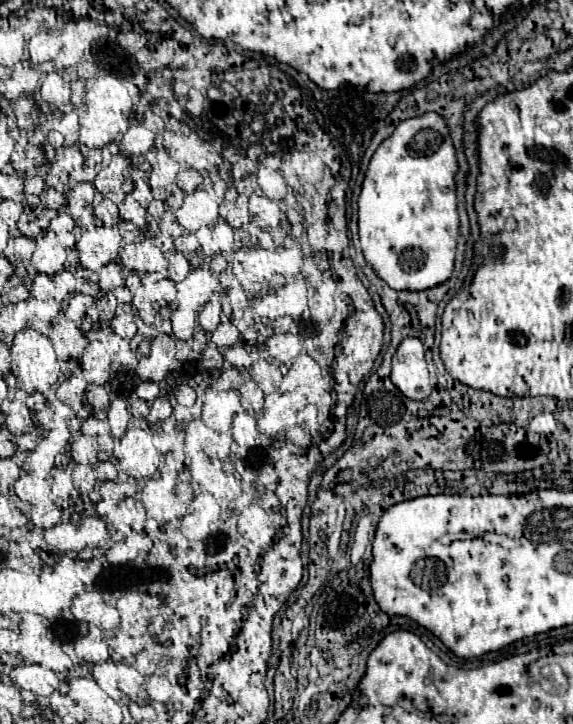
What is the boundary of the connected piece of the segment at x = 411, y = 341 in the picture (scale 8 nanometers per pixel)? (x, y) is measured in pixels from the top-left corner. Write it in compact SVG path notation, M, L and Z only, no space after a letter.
M407 338L397 348L391 382L411 400L425 400L431 394L429 370L419 338Z

